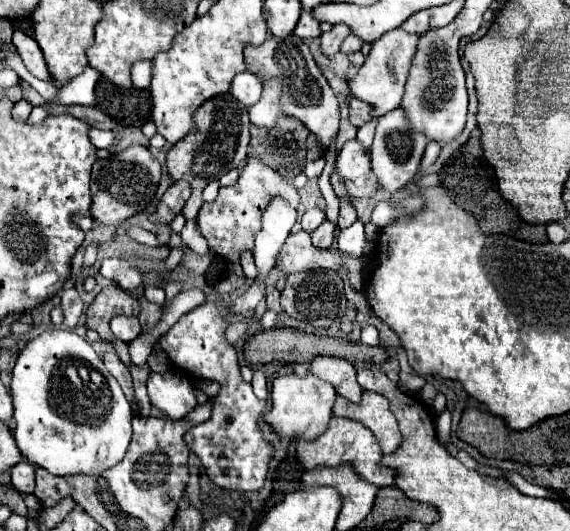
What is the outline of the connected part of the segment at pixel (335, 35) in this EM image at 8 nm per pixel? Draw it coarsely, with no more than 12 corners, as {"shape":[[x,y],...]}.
{"shape":[[343,23],[321,35],[321,51],[333,57],[343,39],[351,35]]}

